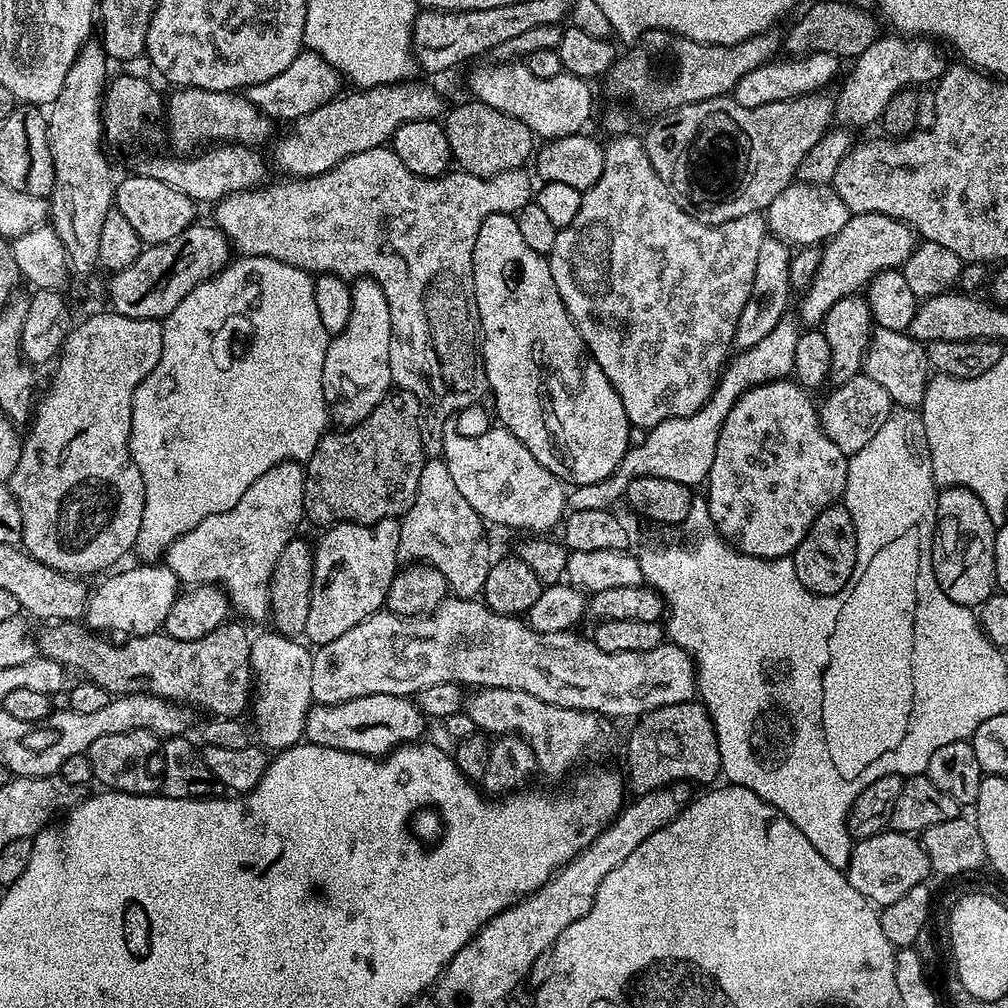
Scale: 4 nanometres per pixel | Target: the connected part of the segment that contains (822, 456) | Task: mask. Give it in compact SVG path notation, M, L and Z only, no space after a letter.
M792 378L748 388L738 398L721 428L706 481L708 516L713 529L747 556L763 560L791 557L811 530L814 518L837 503L846 490L848 456L820 429L820 413L808 396L811 396L809 389L801 388Z

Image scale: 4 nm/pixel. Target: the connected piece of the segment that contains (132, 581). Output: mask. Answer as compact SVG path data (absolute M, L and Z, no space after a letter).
M140 562L137 565L137 568L121 567L116 570L121 572L113 571L113 576L105 584L94 588L86 609L89 629L104 634L107 628L113 628L116 632L138 636L149 636L151 632L163 629L166 614L170 614L170 606L174 606L182 591L180 580L163 563Z

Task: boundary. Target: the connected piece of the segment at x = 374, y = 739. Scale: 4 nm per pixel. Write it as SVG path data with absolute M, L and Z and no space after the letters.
M366 694L341 704L313 703L304 734L310 744L383 758L402 744L417 743L423 737L420 735L424 732L424 724L426 717L413 699L394 694Z

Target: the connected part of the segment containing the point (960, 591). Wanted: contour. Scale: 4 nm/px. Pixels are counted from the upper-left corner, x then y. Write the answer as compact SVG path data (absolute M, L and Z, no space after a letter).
M940 488L936 498L936 535L932 565L938 586L954 603L975 609L997 591L994 570L994 538L997 525L990 522L986 506L965 488Z

